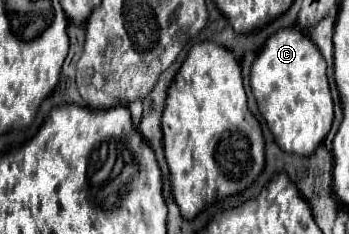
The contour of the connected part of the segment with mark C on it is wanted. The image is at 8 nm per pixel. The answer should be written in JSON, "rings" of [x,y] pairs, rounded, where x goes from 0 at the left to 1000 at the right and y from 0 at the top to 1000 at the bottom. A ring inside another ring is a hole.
{"rings":[[[799,124],[754,192],[719,278],[719,389],[765,517],[788,611],[845,662],[891,662],[954,526],[954,423],[937,355],[937,278],[908,192],[862,124]]]}

